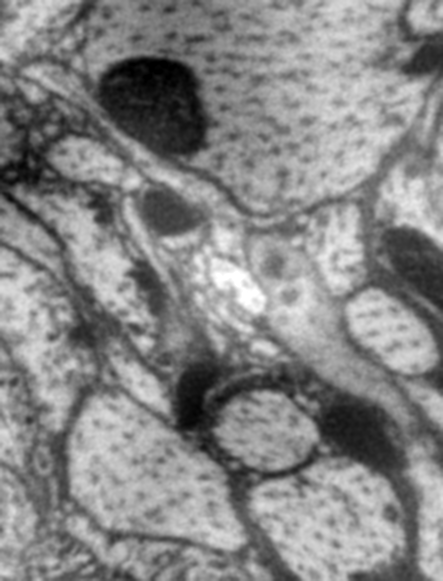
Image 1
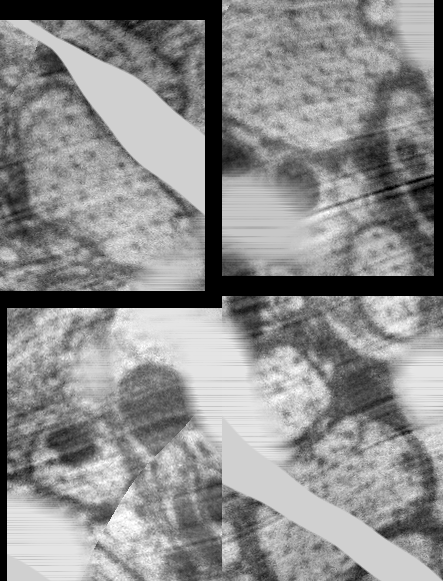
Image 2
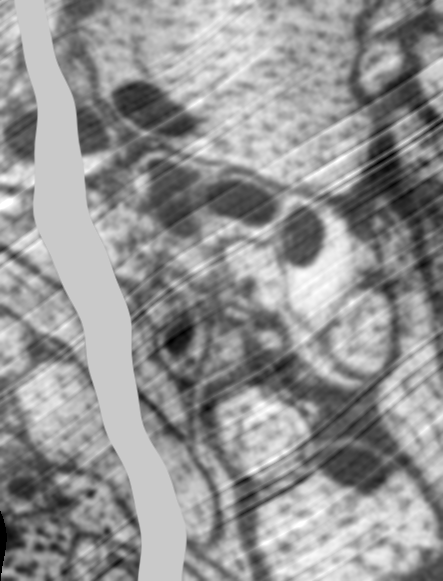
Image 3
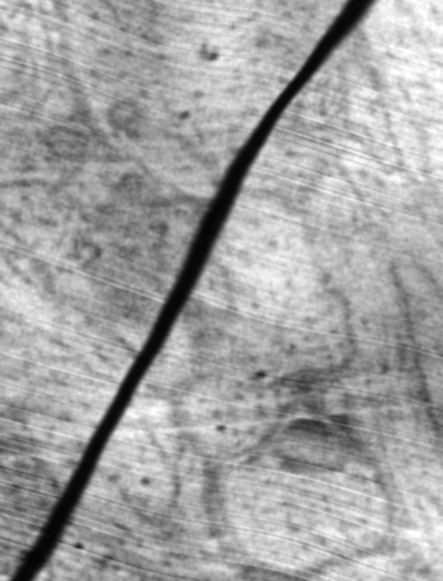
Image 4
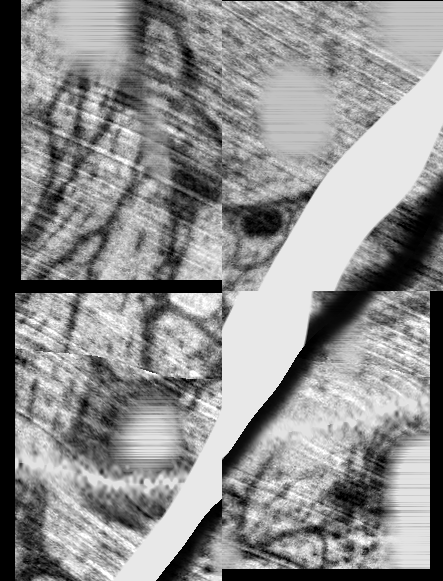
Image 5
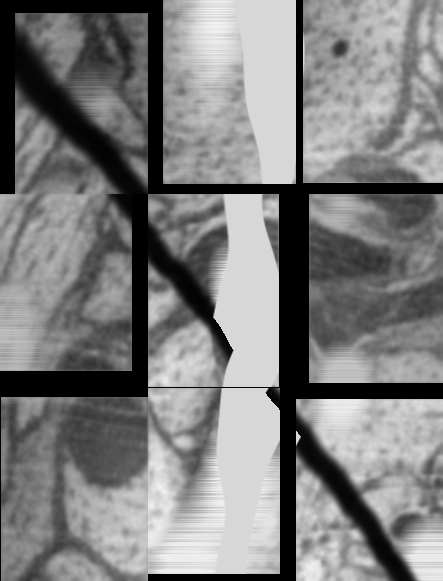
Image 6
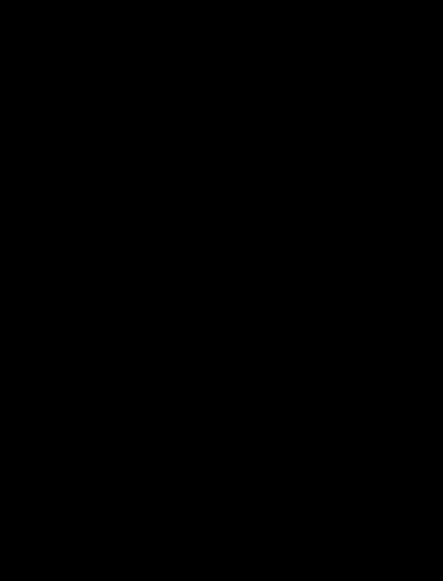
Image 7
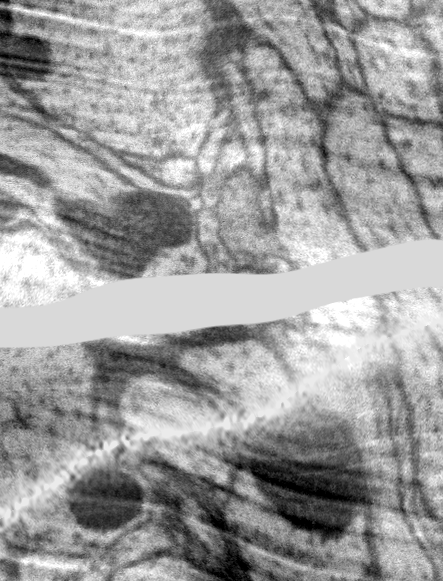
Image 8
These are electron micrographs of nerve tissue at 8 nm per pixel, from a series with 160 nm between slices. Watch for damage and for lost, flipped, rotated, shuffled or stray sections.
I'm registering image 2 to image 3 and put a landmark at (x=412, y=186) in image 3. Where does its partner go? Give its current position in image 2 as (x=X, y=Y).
(x=392, y=138)

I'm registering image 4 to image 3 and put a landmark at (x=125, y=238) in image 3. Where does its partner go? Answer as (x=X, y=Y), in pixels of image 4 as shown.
(x=101, y=259)

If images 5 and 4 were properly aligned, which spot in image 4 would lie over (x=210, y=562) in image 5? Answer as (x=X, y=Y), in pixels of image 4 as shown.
(x=191, y=544)

